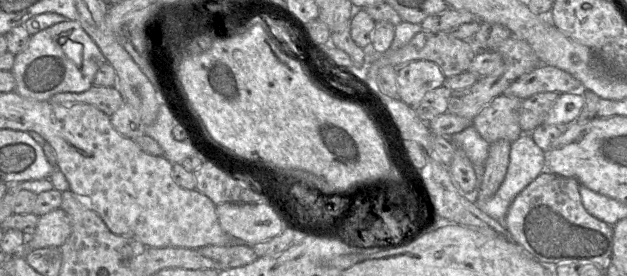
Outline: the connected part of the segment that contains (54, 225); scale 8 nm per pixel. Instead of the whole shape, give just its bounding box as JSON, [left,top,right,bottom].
[26,208,70,250]

